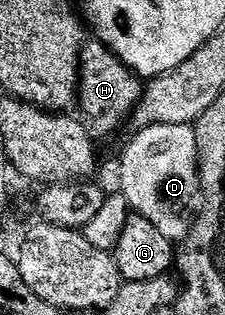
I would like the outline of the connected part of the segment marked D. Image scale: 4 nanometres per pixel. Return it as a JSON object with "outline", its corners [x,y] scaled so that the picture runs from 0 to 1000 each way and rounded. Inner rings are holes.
{"outline":[[[698,394],[596,429],[529,514],[529,590],[560,651],[684,711],[764,775],[809,768],[840,737],[893,638],[876,444],[849,400]]]}

